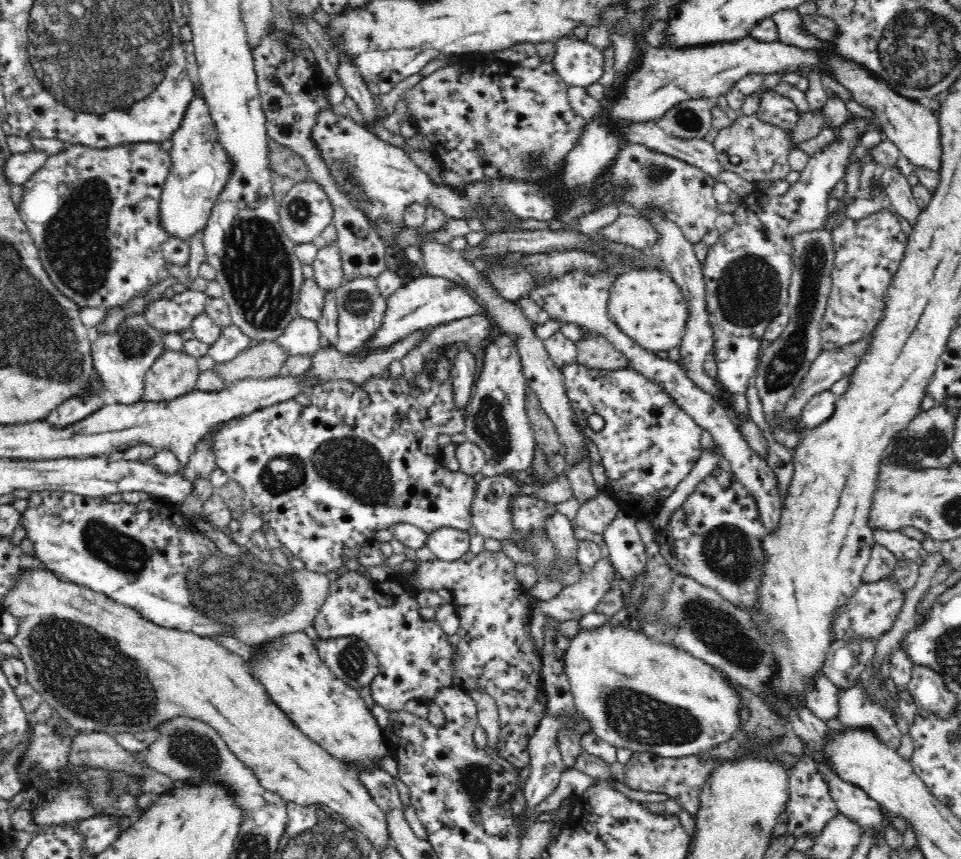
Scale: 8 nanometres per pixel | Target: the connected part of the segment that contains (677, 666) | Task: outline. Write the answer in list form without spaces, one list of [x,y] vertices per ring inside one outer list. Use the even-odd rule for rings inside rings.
[[[611,623],[582,628],[570,638],[560,658],[574,704],[588,724],[589,732],[616,748],[675,759],[708,751],[730,740],[732,734],[740,730],[740,709],[743,706],[725,674],[684,649],[650,637],[642,630]]]

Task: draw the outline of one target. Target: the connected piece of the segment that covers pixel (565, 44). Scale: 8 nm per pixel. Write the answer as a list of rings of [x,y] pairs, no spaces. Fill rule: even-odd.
[[[571,37],[554,42],[554,47],[556,47],[556,54],[553,58],[552,66],[558,71],[558,74],[566,81],[568,86],[588,88],[588,86],[596,84],[604,76],[604,64],[606,62],[604,62],[603,51],[595,48],[592,44]]]

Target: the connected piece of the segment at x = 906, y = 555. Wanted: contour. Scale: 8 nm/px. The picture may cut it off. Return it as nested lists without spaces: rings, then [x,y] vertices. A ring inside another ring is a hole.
[[[873,530],[874,541],[890,550],[898,560],[910,560],[920,564],[926,556],[922,543],[914,538],[902,535],[898,531]]]

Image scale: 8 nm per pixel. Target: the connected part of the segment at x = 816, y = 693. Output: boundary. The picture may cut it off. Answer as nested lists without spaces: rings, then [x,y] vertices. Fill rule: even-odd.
[[[821,675],[816,685],[808,686],[809,694],[806,696],[804,706],[811,710],[820,720],[830,722],[838,719],[839,714],[839,688],[825,675]]]

